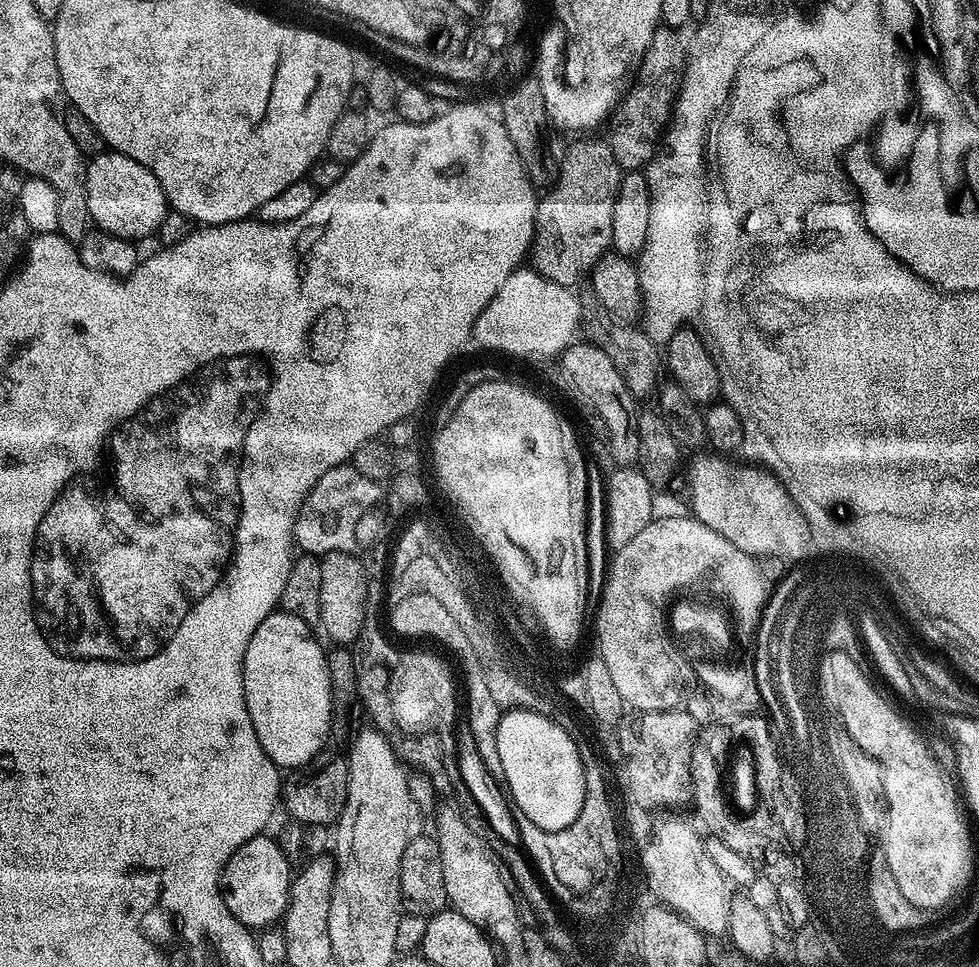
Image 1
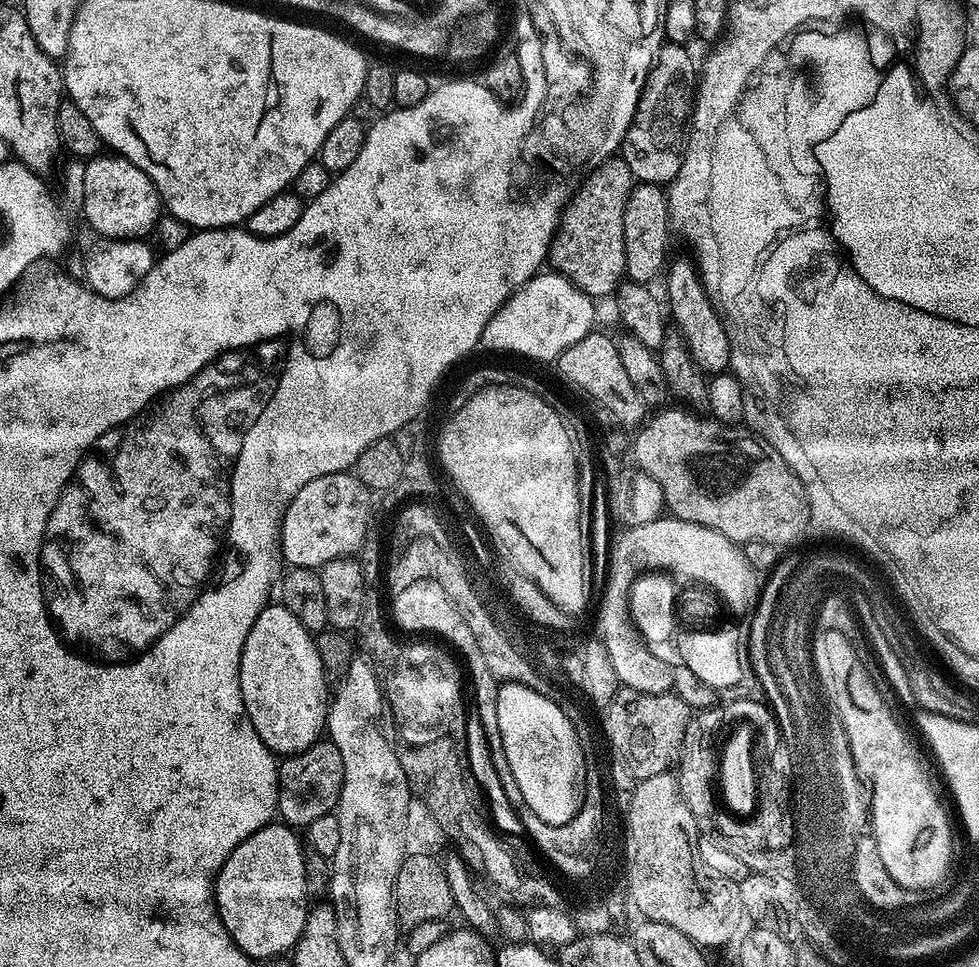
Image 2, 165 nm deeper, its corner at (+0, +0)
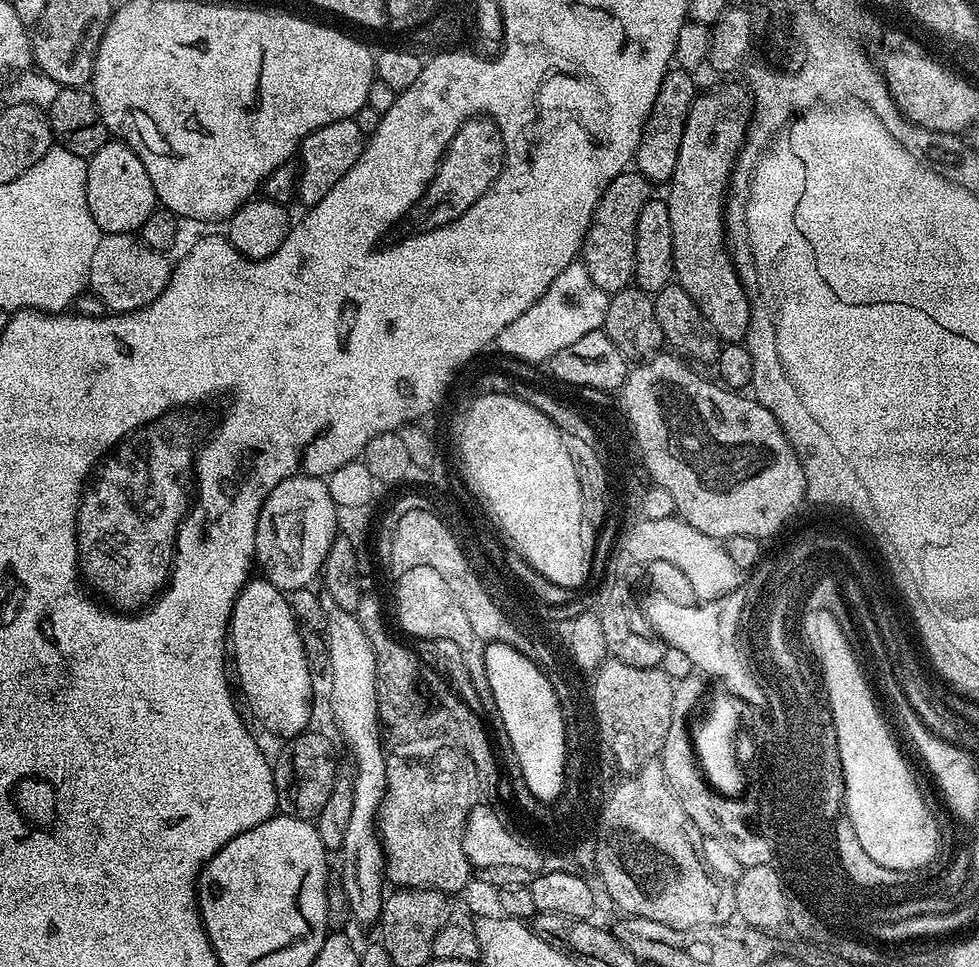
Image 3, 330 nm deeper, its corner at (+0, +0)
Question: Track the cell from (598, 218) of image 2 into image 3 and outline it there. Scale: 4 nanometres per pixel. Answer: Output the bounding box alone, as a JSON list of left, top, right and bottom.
[582,170,653,294]

